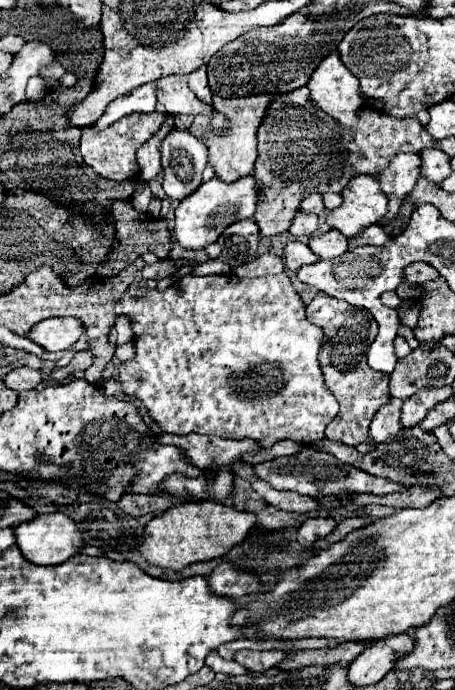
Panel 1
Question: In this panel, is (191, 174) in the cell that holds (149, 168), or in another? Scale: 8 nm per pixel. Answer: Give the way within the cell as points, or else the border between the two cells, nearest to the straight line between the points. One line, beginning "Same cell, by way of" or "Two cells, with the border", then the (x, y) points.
Two cells, with the border (162, 171), (160, 142), (161, 139), (174, 126)

